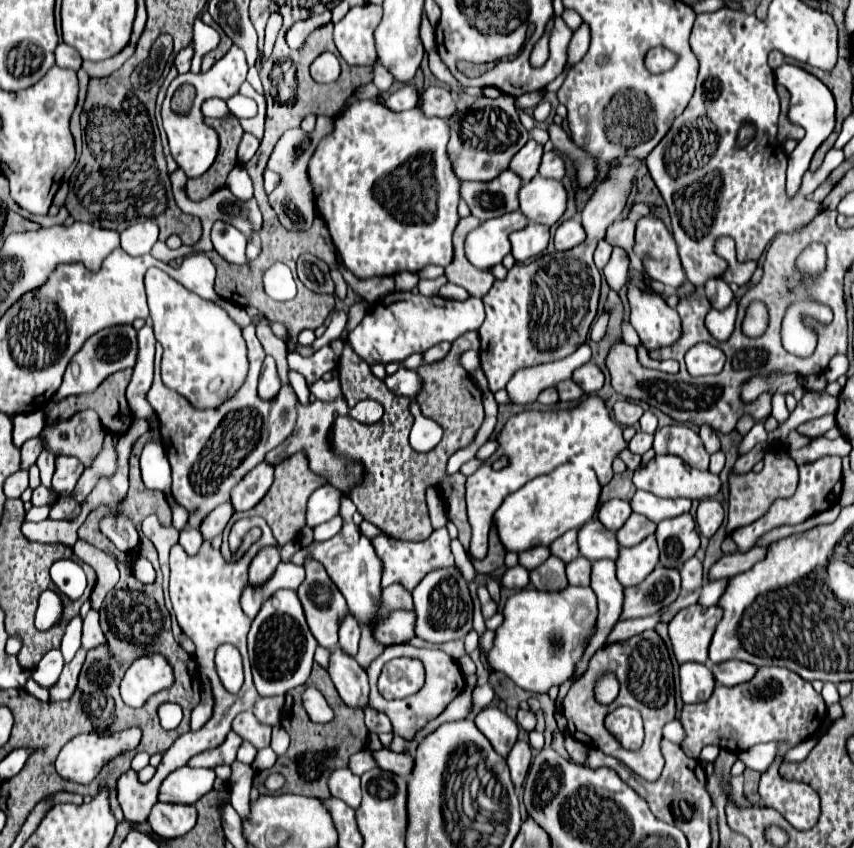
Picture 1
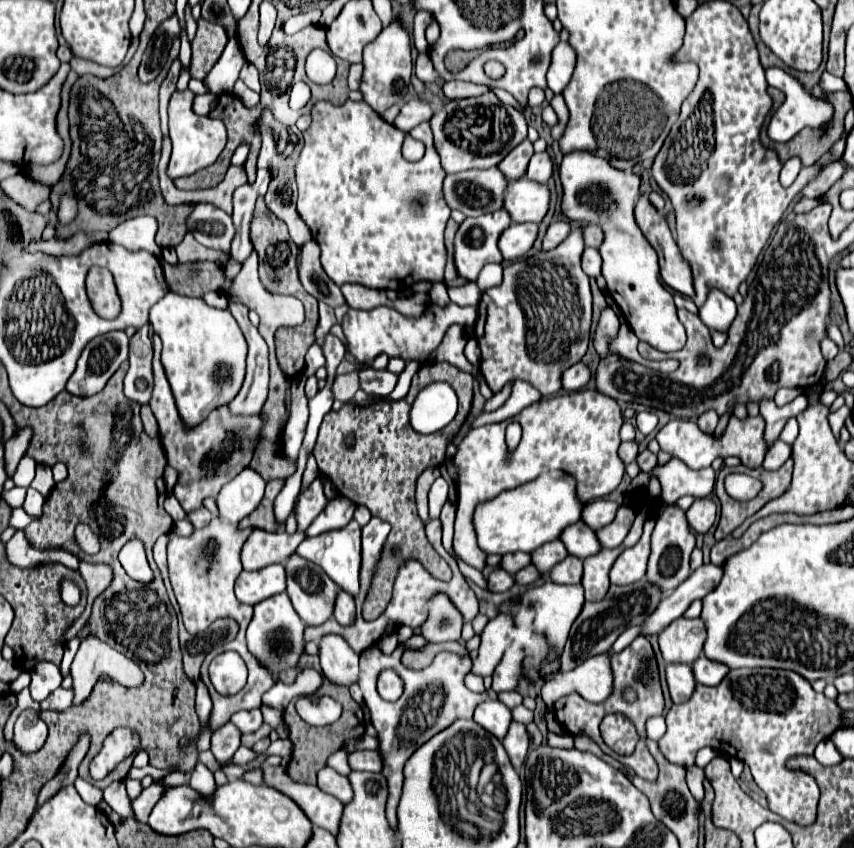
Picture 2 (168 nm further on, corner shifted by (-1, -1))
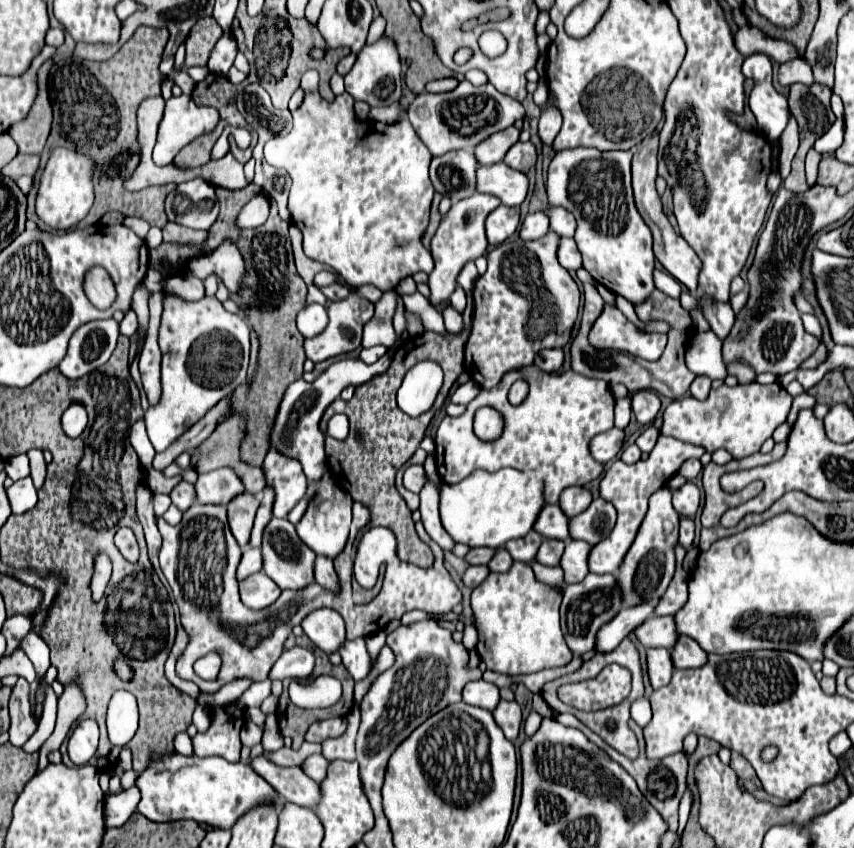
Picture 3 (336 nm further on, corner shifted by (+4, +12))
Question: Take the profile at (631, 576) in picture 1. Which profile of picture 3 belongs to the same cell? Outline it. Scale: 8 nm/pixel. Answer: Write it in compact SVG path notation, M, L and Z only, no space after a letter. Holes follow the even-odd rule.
M659 436L655 448L651 450L647 460L639 460L637 464L625 464L623 460L617 460L613 466L609 466L603 474L601 480L601 498L609 500L615 508L617 508L617 524L613 528L613 532L597 546L593 546L591 554L589 554L589 570L595 574L617 574L623 558L627 554L627 550L631 548L637 530L647 514L647 502L649 496L659 490L661 486L667 484L667 480L671 476L677 474L681 462L685 462L687 458L701 458L705 454L705 448L701 446L689 446L681 440L673 440L669 436Z

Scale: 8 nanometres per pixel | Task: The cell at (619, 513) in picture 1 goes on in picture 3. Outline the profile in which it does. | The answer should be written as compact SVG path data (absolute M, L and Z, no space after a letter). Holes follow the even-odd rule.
M571 486L571 488L565 488L563 494L561 494L561 510L565 510L565 514L569 518L581 514L587 510L587 506L593 502L593 496L587 488L581 488L581 486Z

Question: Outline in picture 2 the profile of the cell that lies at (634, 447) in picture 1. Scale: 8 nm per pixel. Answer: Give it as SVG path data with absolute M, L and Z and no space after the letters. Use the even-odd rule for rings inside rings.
M630 441L630 443L620 443L620 447L618 447L618 457L620 457L624 463L634 461L636 455L638 455L638 445L636 445L634 441Z

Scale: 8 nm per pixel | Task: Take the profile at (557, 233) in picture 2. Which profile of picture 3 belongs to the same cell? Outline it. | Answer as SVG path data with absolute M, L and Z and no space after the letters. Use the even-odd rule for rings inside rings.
M533 212L525 218L519 236L523 240L539 240L549 232L549 216L545 212Z

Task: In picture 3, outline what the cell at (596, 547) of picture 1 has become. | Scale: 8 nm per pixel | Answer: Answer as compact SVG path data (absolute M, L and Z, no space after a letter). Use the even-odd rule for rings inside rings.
M547 504L545 510L541 510L539 518L537 518L537 526L533 526L539 534L543 534L545 538L555 538L555 540L563 540L569 542L571 534L569 534L569 518L565 516L565 512L559 506Z

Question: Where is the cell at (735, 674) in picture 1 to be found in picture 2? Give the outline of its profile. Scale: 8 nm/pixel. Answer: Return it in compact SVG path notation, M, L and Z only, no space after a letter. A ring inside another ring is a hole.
M700 655L692 663L692 671L694 671L696 683L700 683L700 685L718 685L724 679L724 675L728 673L728 667L718 663L718 661L712 661L712 659L706 659L704 655Z

